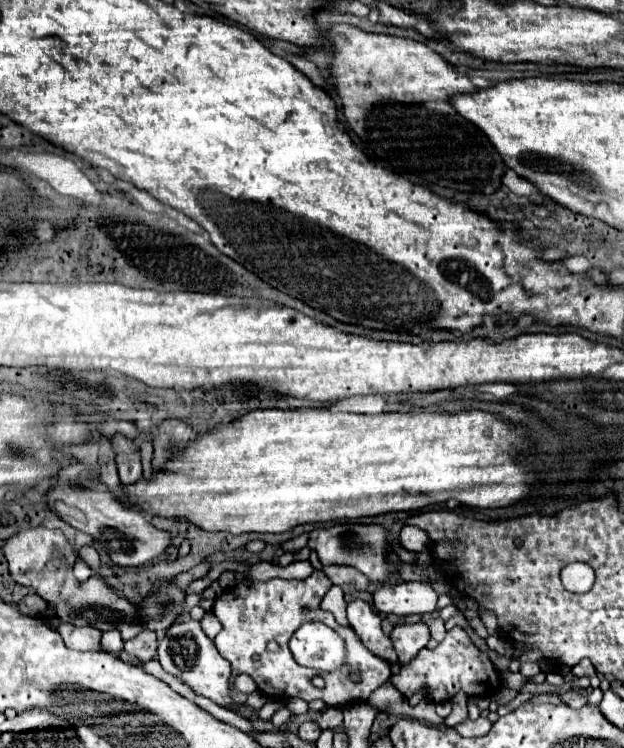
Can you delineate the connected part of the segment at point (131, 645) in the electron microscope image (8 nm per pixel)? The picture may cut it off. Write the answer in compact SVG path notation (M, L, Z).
M142 631L142 635L134 637L134 639L128 639L124 643L124 651L140 661L148 661L148 659L154 659L156 655L156 633L154 631Z

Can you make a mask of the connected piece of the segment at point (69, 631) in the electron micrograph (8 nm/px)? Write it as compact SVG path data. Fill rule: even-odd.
M60 621L58 633L62 635L64 643L66 643L70 649L78 649L78 651L98 649L98 651L100 651L100 635L102 635L102 633L100 633L96 627L90 627L90 625L76 627L76 625L72 625L72 623Z

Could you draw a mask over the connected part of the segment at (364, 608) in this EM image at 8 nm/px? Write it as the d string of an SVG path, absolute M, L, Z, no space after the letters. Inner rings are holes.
M356 599L348 603L348 623L356 631L360 641L366 645L366 649L370 649L374 655L390 663L398 661L394 647L390 643L390 637L382 633L380 617L372 611L372 607L366 601Z

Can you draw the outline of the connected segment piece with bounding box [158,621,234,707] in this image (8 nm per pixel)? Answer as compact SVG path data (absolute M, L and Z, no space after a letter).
M184 621L184 623L174 623L174 627L170 627L164 635L164 639L158 645L158 661L162 665L162 669L178 679L182 679L186 685L190 685L190 689L196 695L208 697L214 703L228 707L234 705L234 701L230 699L230 663L216 651L212 639L208 639L198 621Z

